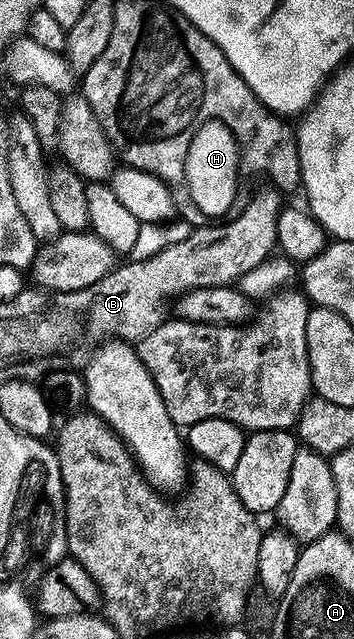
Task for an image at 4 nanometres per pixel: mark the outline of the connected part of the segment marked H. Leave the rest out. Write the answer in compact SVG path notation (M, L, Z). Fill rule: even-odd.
M211 123L203 127L203 131L197 135L193 147L189 149L189 161L187 161L187 179L191 181L193 195L197 199L197 205L205 209L207 213L215 215L215 223L219 223L219 211L227 207L227 203L233 199L236 203L243 203L241 191L251 189L247 183L241 183L243 163L245 163L245 151L241 137L233 133L229 127L221 127L217 123Z

